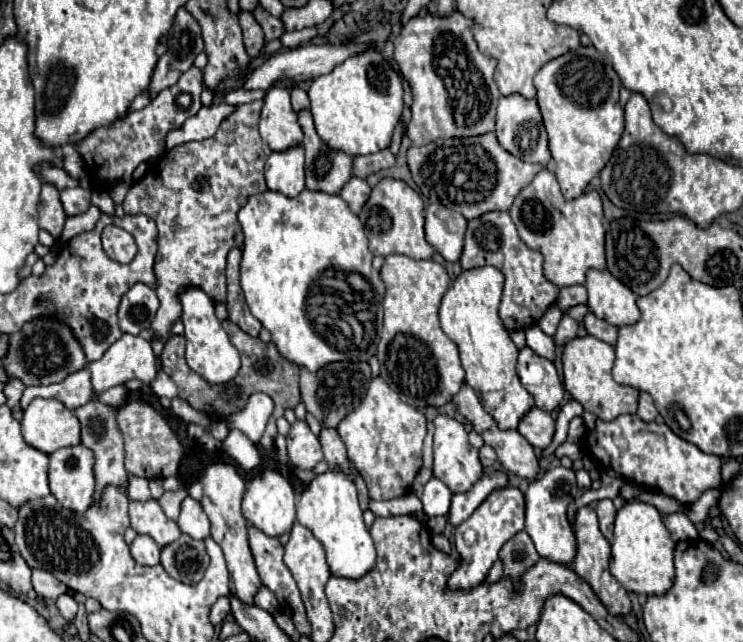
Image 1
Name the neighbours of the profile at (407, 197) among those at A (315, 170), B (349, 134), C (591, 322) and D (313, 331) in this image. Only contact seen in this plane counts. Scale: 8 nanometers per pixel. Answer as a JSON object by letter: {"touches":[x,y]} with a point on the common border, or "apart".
{"A":"apart","B":"apart","C":"apart","D":{"touches":[366,235]}}

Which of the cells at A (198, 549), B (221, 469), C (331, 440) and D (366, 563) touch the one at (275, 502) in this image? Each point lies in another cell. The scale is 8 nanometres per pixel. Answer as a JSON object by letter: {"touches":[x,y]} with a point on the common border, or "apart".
{"A":"apart","B":{"touches":[241,503]},"C":"apart","D":{"touches":[295,506]}}

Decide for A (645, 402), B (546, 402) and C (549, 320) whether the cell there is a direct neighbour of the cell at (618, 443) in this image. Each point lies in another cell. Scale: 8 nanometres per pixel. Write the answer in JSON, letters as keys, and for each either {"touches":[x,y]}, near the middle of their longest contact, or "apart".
{"A":{"touches":[642,419]},"B":"apart","C":"apart"}

